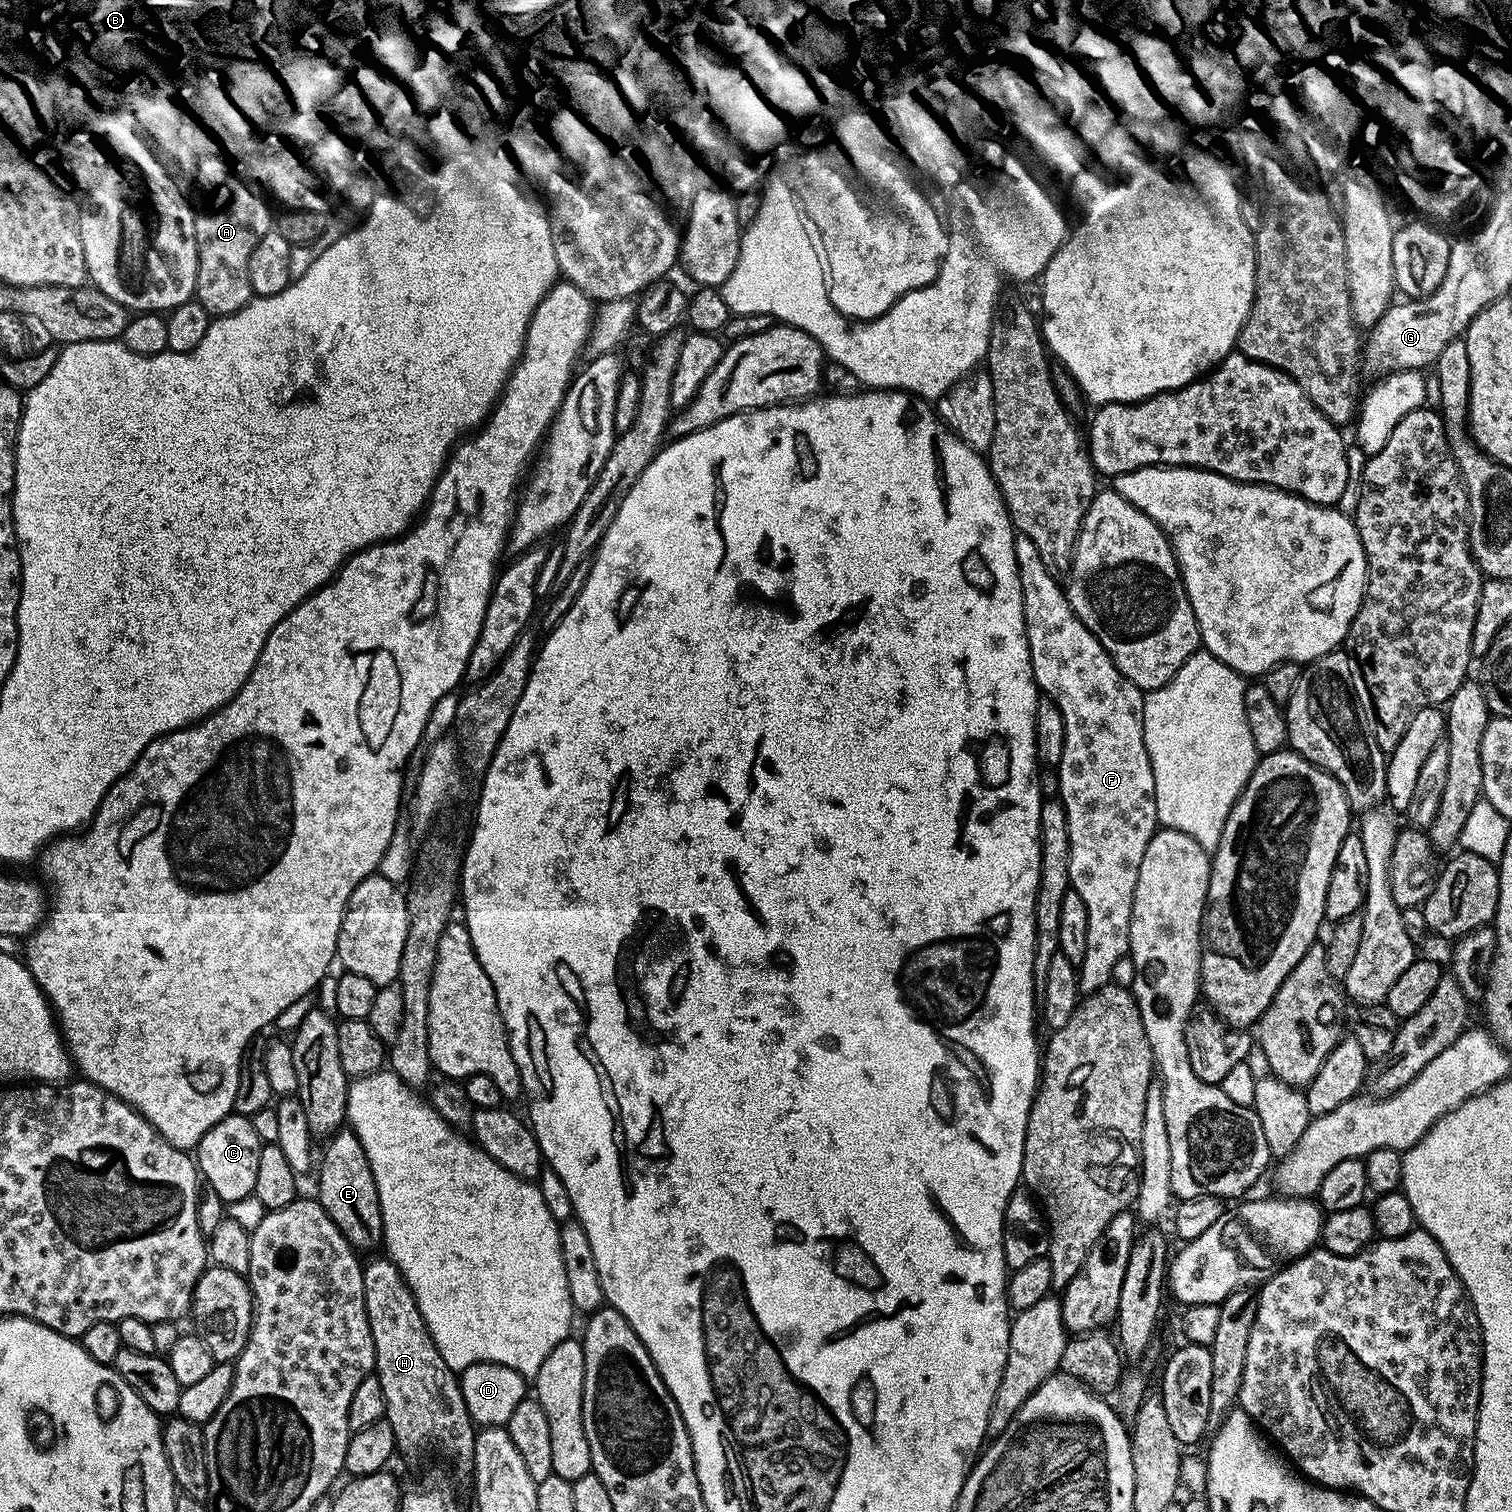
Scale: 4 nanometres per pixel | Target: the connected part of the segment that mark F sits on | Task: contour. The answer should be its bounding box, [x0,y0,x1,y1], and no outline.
[1014,535,1158,994]

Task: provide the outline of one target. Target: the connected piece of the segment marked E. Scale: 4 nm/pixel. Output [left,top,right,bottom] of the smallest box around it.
[318,1130,384,1253]

